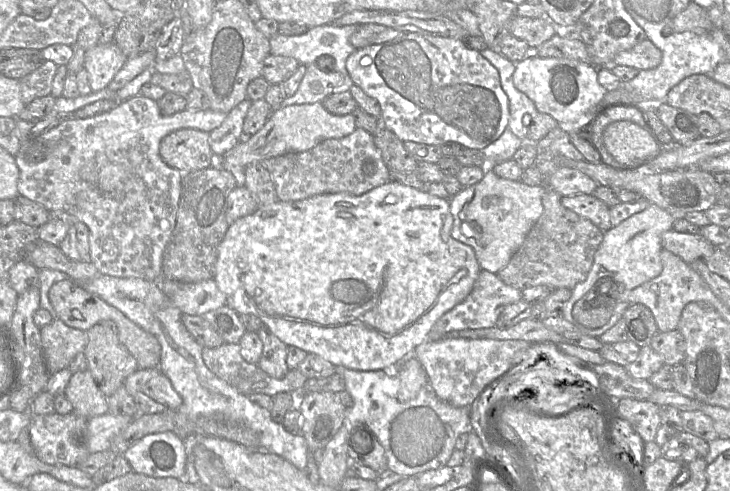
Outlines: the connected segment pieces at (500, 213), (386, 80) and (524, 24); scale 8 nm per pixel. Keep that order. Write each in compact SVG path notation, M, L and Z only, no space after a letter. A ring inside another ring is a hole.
M492 168L485 170L484 177L476 184L464 187L450 198L453 216L452 237L473 248L481 269L497 274L510 261L524 242L527 234L543 213L542 196L546 185L529 186L521 180L513 181L497 176Z
M409 31L408 34L399 35L391 41L356 49L347 58L346 69L352 82L379 102L382 126L393 132L403 142L413 141L428 145L443 145L448 142L457 142L465 148L482 150L495 142L508 126L510 117L509 100L502 89L498 70L479 51L467 48L463 39L442 37L426 31Z
M518 17L510 22L509 33L527 42L533 51L557 34L558 28L546 17Z

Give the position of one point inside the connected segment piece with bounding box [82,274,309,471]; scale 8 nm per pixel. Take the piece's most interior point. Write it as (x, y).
(203, 393)

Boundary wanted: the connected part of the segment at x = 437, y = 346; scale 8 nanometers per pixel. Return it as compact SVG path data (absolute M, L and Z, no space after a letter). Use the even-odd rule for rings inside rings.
M443 338L426 341L414 350L414 357L424 368L428 385L437 397L455 407L469 408L480 393L513 365L513 358L532 343L525 340L488 338Z

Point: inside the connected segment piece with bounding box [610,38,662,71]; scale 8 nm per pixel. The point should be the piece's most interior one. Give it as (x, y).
(645, 55)

